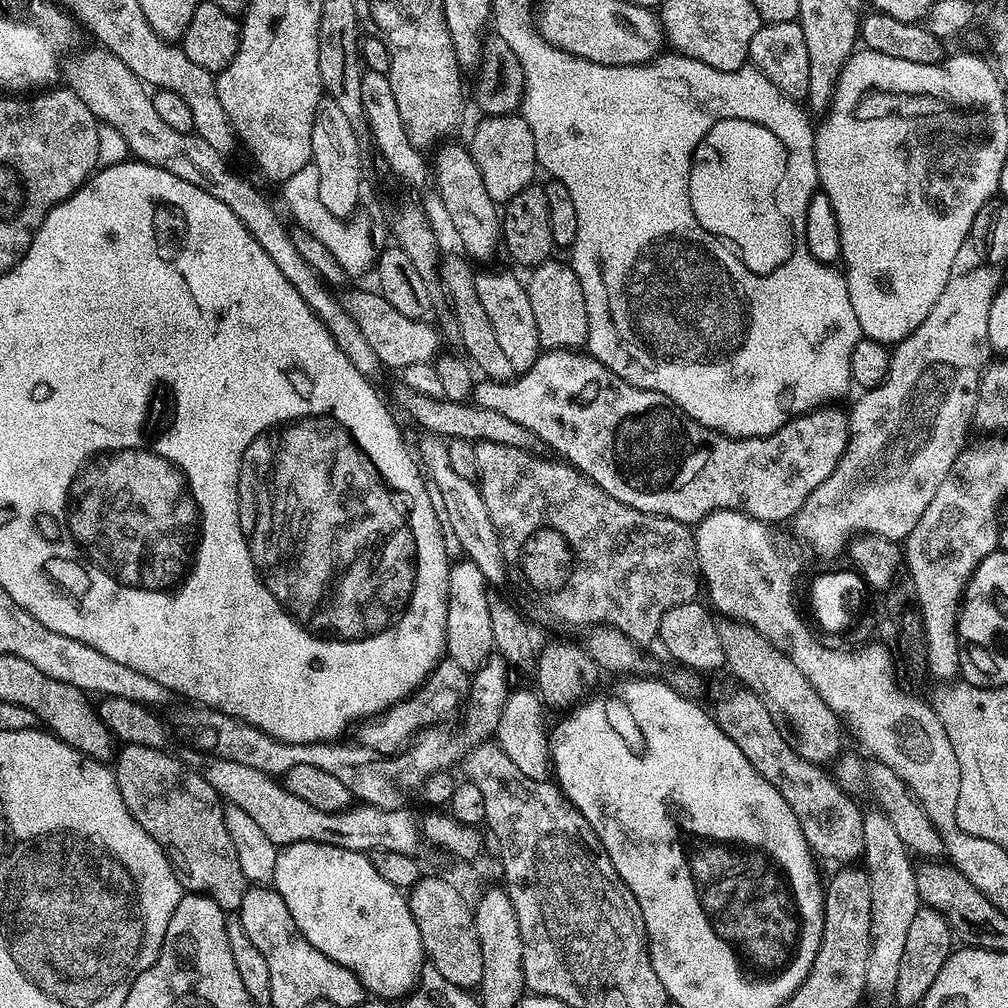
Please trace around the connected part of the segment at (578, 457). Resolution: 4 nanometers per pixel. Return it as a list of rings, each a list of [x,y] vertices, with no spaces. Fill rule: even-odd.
[[[544,350],[534,362],[534,366],[530,366],[530,370],[519,373],[513,379],[501,382],[484,378],[481,381],[481,384],[479,381],[474,388],[475,403],[486,410],[498,410],[498,414],[510,418],[510,422],[518,422],[518,426],[530,430],[530,434],[534,434],[541,445],[545,444],[546,447],[553,448],[557,452],[553,452],[557,457],[563,458],[583,476],[594,481],[599,488],[606,490],[610,498],[618,498],[618,502],[634,510],[642,510],[655,516],[669,516],[689,526],[695,525],[712,512],[721,512],[727,508],[735,512],[744,512],[747,516],[753,516],[755,520],[761,520],[769,526],[776,526],[779,520],[791,521],[800,511],[800,507],[810,498],[810,494],[814,494],[814,490],[818,490],[818,486],[822,486],[822,482],[826,482],[826,478],[834,474],[848,445],[848,412],[845,409],[836,408],[840,406],[819,406],[810,412],[803,412],[801,416],[792,417],[790,422],[786,422],[778,431],[771,432],[768,436],[747,436],[745,440],[737,440],[734,436],[723,436],[721,432],[715,432],[713,428],[702,426],[694,418],[690,418],[670,398],[666,398],[666,394],[630,386],[630,382],[606,370],[606,366],[602,366],[602,362],[598,362],[594,356],[580,350]]]

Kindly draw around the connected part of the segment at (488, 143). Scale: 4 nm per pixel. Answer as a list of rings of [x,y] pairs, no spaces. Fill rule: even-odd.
[[[520,114],[484,116],[481,121],[472,132],[470,151],[478,166],[478,174],[482,174],[482,186],[486,186],[486,194],[490,194],[490,198],[498,206],[503,206],[510,198],[514,198],[514,194],[537,179],[534,134],[530,134],[530,126]]]

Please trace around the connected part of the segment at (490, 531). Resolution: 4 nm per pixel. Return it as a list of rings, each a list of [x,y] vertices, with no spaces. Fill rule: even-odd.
[[[431,434],[421,435],[420,452],[418,460],[426,473],[427,479],[442,494],[442,499],[446,505],[446,514],[450,518],[454,535],[458,537],[458,542],[466,545],[467,559],[482,570],[485,580],[489,585],[496,586],[505,579],[504,559],[500,554],[500,539],[497,537],[493,523],[490,522],[490,514],[486,514],[486,502],[482,502],[480,485],[476,480],[462,478],[462,474],[457,474],[454,465],[450,463],[450,450],[448,449],[445,437]]]

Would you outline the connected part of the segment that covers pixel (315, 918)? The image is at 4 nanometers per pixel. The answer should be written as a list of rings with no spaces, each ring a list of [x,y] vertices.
[[[318,842],[285,844],[276,853],[276,865],[274,866],[272,884],[274,885],[275,892],[282,898],[282,902],[286,902],[286,910],[290,910],[290,914],[296,923],[296,928],[304,935],[306,942],[310,942],[310,946],[322,950],[322,954],[326,954],[326,958],[330,958],[334,962],[338,962],[350,969],[363,982],[365,989],[371,995],[373,992],[374,995],[381,996],[384,1000],[396,1002],[409,995],[412,989],[415,988],[416,981],[420,978],[420,972],[424,969],[426,957],[420,931],[414,922],[414,914],[410,914],[407,895],[401,889],[390,886],[390,882],[386,882],[386,878],[382,878],[382,874],[378,874],[378,870],[374,870],[371,859],[365,853],[355,852],[354,850],[342,850],[338,846],[326,846]]]

